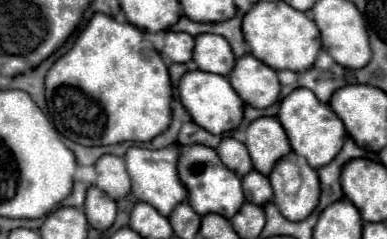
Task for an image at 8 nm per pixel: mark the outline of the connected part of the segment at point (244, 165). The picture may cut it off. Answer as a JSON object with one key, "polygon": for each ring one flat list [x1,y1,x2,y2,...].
{"polygon":[[224,136,220,146,218,146,218,156,222,156,222,162,232,170,236,172,238,178,242,178,246,172,252,170,252,160,250,160,250,154,246,150,246,146,232,138,232,136]]}

